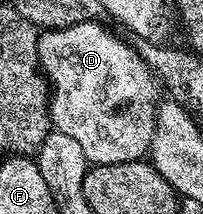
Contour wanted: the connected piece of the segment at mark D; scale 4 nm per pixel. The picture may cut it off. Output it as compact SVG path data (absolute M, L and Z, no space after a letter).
M96 20L38 33L38 64L50 91L50 124L57 132L68 135L68 139L76 139L90 165L140 161L150 151L150 140L156 128L160 85L133 44L125 36L117 37L102 24L101 20Z

